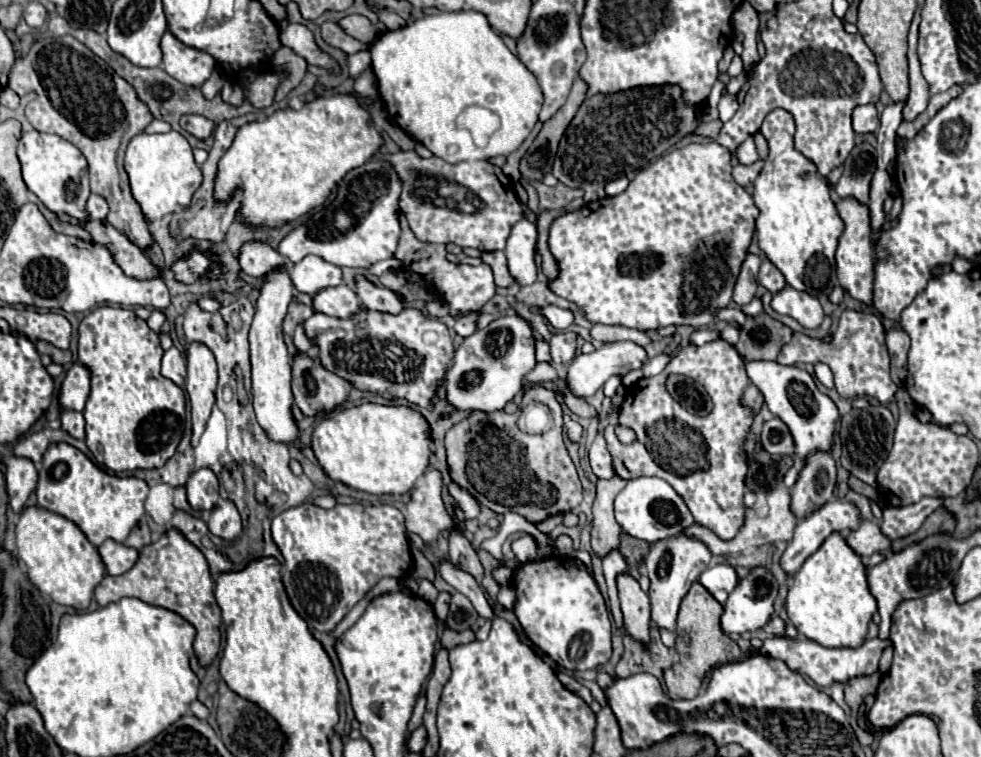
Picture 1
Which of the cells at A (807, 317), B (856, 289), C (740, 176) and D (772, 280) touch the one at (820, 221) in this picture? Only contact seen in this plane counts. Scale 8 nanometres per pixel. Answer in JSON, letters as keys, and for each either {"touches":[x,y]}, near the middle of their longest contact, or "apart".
{"A":{"touches":[802,291]},"B":{"touches":[838,240]},"C":{"touches":[757,175]},"D":{"touches":[777,269]}}

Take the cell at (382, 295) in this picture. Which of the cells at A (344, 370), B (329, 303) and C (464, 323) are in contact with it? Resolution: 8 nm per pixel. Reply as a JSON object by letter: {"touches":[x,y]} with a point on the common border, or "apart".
{"A":{"touches":[384,311]},"B":{"touches":[358,298]},"C":"apart"}

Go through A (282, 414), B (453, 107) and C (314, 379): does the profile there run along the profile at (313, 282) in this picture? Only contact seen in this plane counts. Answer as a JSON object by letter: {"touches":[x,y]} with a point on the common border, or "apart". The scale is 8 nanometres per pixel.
{"A":{"touches":[291,278]},"B":"apart","C":"apart"}

